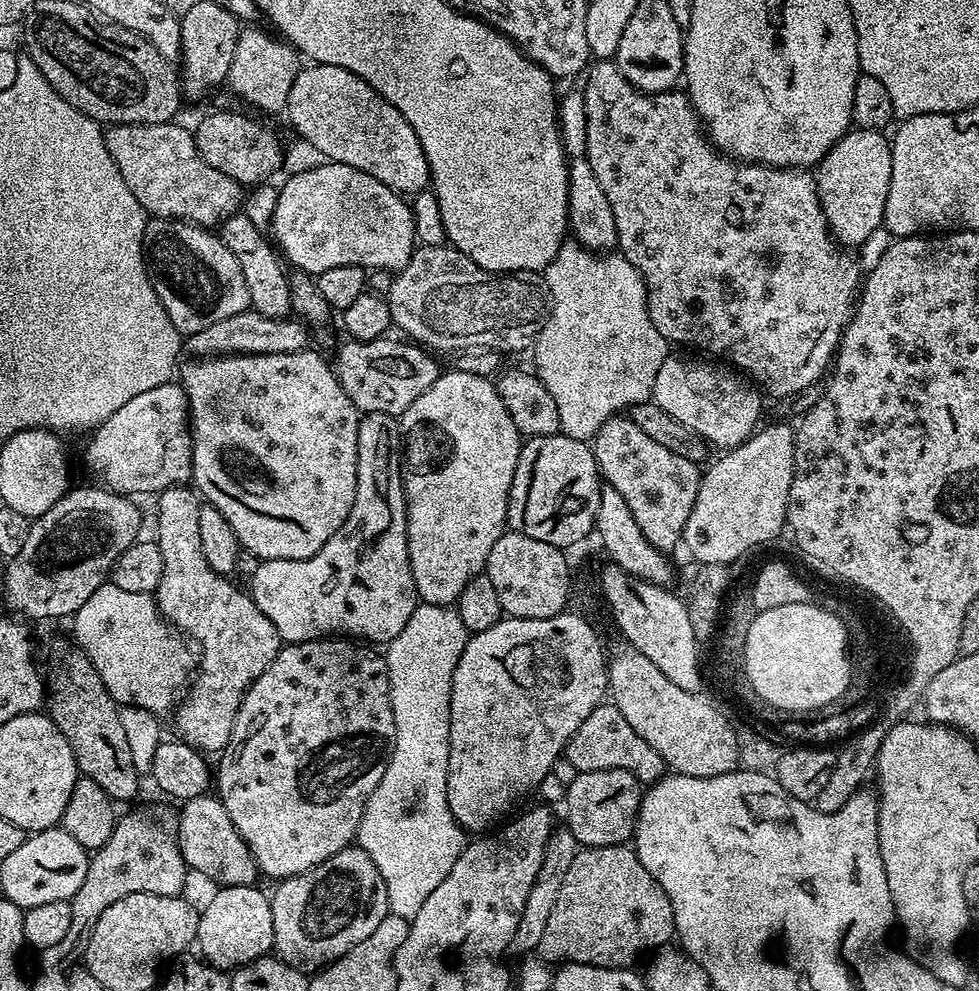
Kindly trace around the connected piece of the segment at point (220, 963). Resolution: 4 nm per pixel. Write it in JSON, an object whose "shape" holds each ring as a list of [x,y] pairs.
{"shape":[[[230,884],[221,887],[208,900],[204,912],[199,913],[200,921],[196,931],[195,947],[199,955],[215,968],[235,970],[254,962],[260,956],[273,951],[274,918],[272,901],[251,884]]]}

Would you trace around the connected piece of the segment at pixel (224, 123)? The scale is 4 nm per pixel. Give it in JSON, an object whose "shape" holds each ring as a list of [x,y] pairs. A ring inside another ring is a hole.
{"shape":[[[212,112],[194,128],[196,149],[214,170],[237,180],[241,186],[260,186],[280,168],[284,152],[280,140],[264,124],[238,112]]]}

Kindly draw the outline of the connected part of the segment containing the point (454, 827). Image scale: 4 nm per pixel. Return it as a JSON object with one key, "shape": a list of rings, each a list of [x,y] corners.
{"shape":[[[417,603],[406,630],[386,645],[388,693],[392,695],[392,713],[396,738],[391,745],[392,757],[383,765],[378,786],[364,807],[360,829],[356,832],[358,846],[370,854],[378,874],[386,882],[388,906],[393,916],[411,922],[422,910],[422,902],[434,894],[434,886],[450,874],[450,866],[458,862],[466,843],[466,833],[448,805],[448,743],[450,742],[450,694],[458,658],[470,633],[462,626],[455,607],[442,604]]]}

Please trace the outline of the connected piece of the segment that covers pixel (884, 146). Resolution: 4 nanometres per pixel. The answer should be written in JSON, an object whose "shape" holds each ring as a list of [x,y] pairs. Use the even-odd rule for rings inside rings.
{"shape":[[[853,127],[815,165],[816,193],[832,239],[848,250],[856,250],[884,223],[886,194],[890,194],[892,146],[889,137],[875,128]]]}

